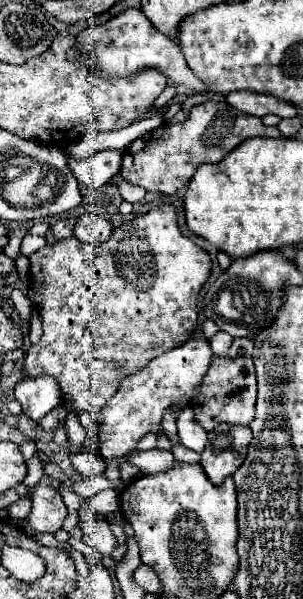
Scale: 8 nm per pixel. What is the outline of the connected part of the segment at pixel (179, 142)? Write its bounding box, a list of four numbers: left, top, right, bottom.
[121,107,281,195]

